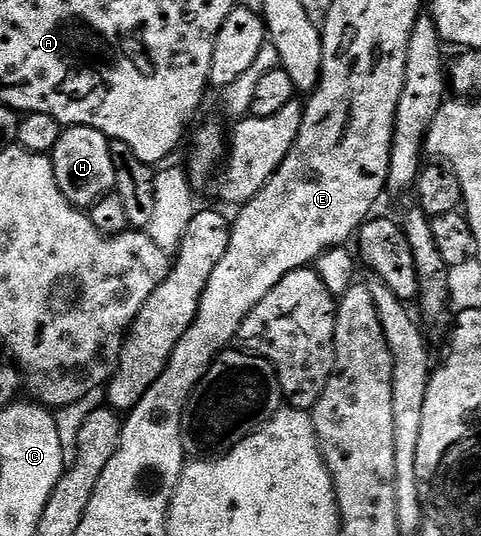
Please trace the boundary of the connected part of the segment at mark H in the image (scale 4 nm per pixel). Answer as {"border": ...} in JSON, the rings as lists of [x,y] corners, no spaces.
{"border":[[[68,127],[61,130],[58,145],[50,152],[54,181],[62,189],[62,197],[75,207],[93,207],[102,196],[109,194],[116,186],[114,161],[110,157],[110,140],[98,129],[89,127]]]}

